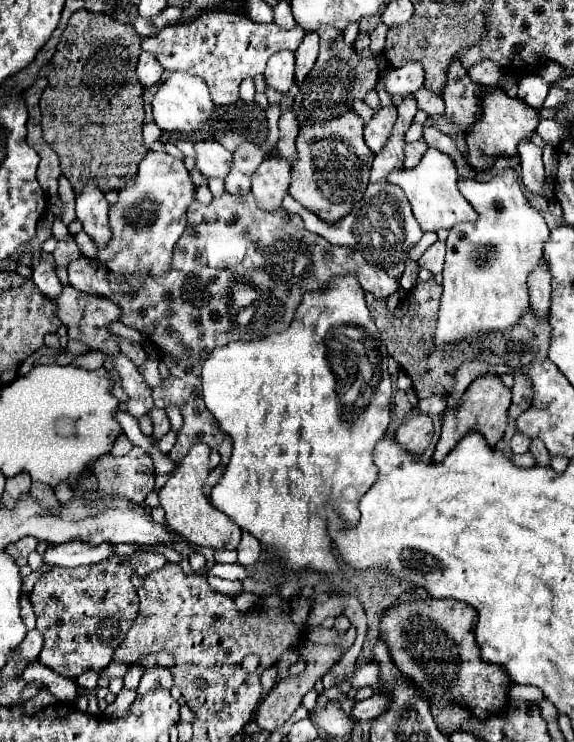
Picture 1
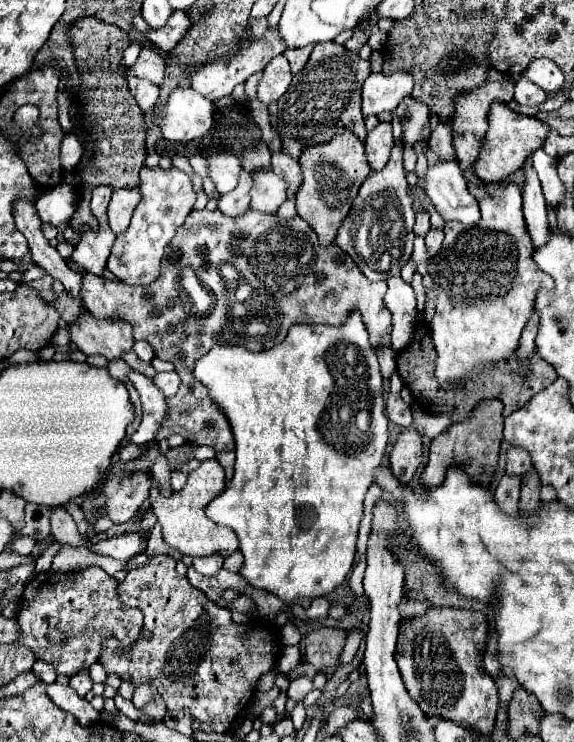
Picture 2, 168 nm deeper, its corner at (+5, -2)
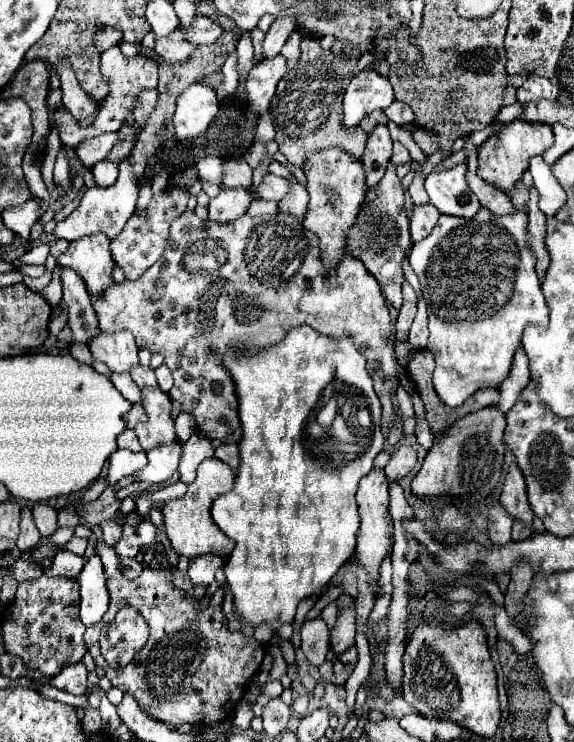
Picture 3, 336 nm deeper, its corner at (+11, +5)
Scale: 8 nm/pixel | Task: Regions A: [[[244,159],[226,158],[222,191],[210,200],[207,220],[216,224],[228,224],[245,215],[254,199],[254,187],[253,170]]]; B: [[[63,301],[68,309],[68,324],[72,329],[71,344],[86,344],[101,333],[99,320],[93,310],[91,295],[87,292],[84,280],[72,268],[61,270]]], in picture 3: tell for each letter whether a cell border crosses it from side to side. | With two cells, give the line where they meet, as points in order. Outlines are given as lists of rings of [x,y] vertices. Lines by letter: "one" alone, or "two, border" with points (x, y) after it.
A: two, border (222, 187), (241, 187), (251, 191)
B: one

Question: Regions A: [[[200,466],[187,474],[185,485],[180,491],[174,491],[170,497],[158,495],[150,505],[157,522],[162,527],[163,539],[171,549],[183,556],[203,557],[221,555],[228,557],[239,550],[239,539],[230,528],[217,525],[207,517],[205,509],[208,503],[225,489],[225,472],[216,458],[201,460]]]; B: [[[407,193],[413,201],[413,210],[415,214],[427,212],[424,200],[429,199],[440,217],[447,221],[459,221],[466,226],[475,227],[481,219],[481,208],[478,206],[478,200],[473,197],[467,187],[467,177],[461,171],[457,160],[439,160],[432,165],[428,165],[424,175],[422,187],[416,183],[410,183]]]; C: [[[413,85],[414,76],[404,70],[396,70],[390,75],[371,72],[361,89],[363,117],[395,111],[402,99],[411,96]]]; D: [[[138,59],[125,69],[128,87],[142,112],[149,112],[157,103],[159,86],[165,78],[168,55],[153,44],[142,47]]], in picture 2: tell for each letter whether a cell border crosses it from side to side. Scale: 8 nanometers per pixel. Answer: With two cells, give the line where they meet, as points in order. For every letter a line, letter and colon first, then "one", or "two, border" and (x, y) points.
A: one
B: one
C: one
D: two, border (126, 77), (128, 75), (139, 76), (158, 86)

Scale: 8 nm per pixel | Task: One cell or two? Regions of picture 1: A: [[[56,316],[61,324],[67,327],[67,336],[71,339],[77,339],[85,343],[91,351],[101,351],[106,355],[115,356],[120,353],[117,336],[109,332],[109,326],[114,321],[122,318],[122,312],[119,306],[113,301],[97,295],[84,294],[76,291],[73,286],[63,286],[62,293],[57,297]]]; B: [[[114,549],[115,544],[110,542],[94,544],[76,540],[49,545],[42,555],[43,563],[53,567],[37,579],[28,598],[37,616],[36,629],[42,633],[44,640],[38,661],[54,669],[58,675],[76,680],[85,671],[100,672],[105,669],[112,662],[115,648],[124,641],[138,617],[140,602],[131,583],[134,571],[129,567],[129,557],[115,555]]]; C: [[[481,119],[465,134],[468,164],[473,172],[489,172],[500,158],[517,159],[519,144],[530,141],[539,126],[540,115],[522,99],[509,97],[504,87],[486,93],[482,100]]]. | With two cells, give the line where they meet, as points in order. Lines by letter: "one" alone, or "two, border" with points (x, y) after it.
A: one
B: two, border (114, 554), (93, 564), (53, 566)
C: one

